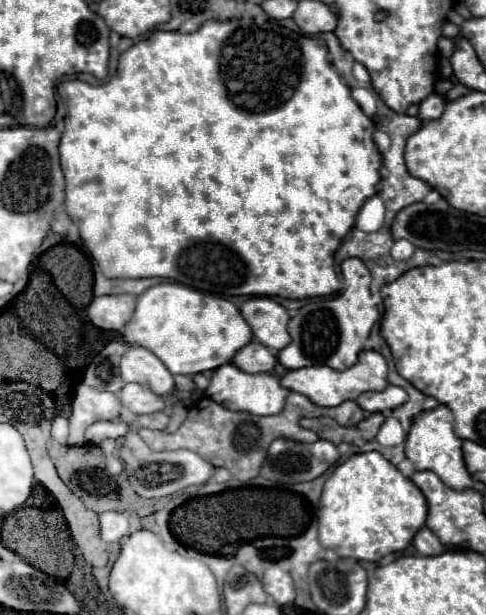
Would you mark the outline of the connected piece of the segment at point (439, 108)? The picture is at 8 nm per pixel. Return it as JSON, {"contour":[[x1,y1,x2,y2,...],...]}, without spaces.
{"contour":[[431,94,429,98,425,98,421,104,419,104,419,118,421,120,433,120,433,118,439,118,443,114,443,108,445,108,445,102,439,94]]}

